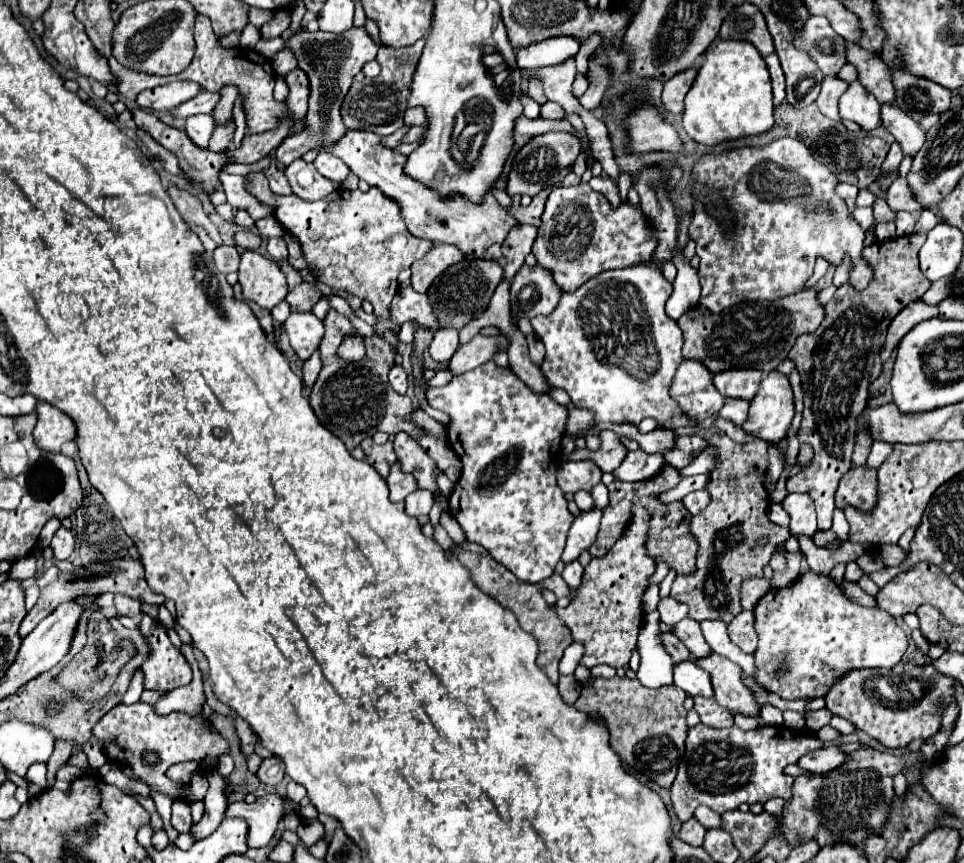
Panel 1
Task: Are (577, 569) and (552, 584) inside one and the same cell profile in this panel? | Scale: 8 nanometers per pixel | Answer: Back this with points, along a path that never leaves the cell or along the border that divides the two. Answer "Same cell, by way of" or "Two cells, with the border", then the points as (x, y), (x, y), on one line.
Two cells, with the border (561, 575), (563, 577), (563, 580), (565, 580), (566, 585), (572, 590), (573, 594)

